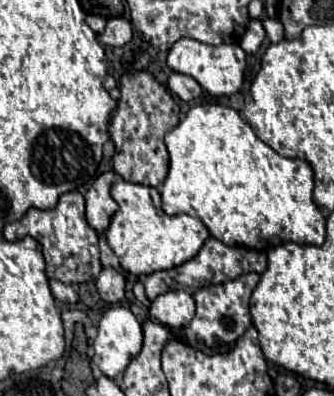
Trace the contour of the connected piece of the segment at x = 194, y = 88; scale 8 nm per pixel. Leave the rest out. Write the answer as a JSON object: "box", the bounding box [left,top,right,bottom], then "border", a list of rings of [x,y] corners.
{"box":[168,73,202,101],"border":[[[170,73],[168,89],[174,95],[178,95],[182,101],[192,101],[202,93],[202,87],[198,85],[198,81],[190,75],[184,75],[184,73]]]}

